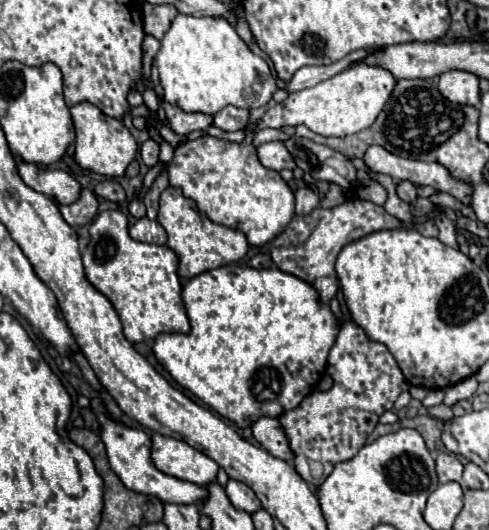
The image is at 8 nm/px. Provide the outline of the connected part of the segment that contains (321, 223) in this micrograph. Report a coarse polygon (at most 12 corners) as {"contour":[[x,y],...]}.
{"contour":[[348,198],[294,220],[274,264],[338,290],[336,256],[372,232],[400,228],[382,206]]}

